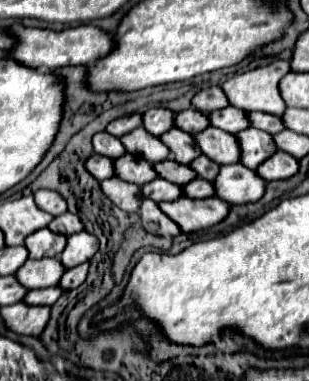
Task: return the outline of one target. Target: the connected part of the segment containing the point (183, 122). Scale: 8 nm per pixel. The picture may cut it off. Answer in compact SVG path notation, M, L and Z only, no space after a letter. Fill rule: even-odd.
M189 108L175 116L175 126L189 134L197 134L199 130L205 130L209 126L209 122L207 122L207 116L203 116L203 112Z

